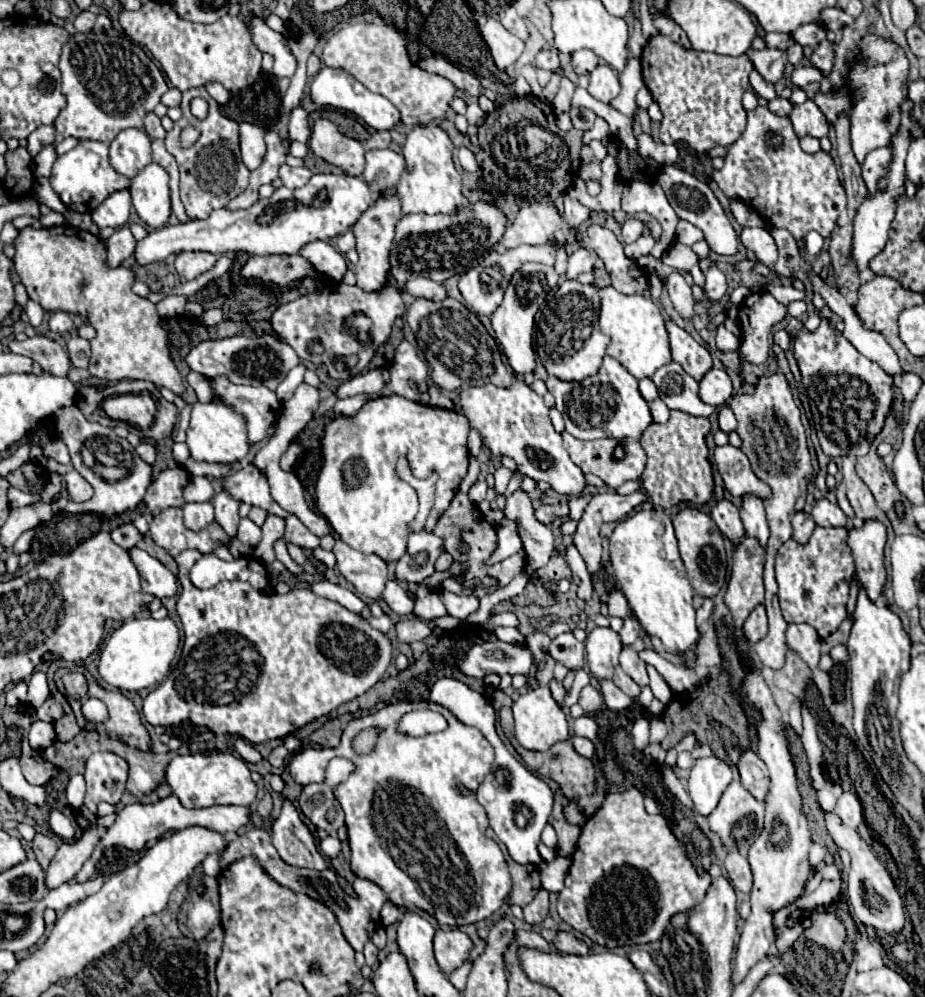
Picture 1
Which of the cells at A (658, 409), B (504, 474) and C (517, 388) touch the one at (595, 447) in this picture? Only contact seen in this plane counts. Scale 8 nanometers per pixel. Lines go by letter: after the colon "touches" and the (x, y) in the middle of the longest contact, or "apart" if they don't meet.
A: apart
B: apart
C: touches (570, 455)

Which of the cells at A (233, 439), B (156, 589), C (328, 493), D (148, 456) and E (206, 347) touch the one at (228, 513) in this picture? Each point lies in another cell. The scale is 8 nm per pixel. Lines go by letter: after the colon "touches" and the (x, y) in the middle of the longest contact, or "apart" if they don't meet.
A: apart
B: apart
C: apart
D: apart
E: apart

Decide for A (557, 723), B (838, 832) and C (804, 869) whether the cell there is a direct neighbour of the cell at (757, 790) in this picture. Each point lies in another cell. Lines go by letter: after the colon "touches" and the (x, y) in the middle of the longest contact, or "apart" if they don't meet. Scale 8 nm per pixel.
A: apart
B: apart
C: touches (769, 775)

